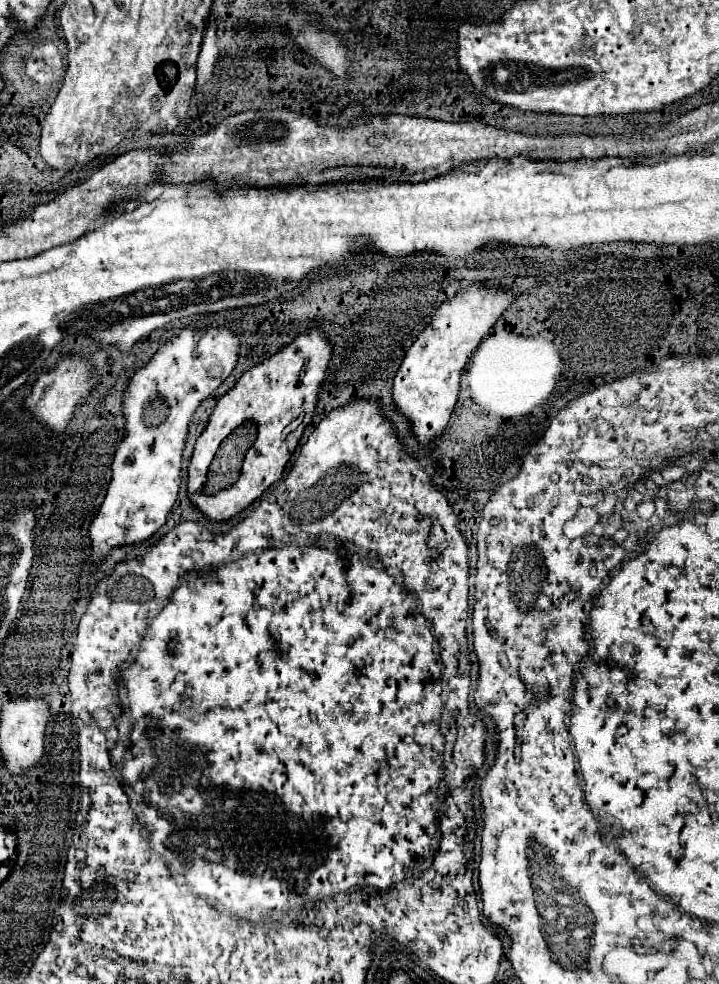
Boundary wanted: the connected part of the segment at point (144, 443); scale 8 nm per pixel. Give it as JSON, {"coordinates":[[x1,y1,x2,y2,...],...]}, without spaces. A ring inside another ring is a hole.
{"coordinates":[[228,327,182,329,176,337,164,341,158,351,144,363,128,381,122,395,122,415,126,421,126,437,118,443,112,461,112,481,106,499,92,521,90,539,94,549,94,563,98,563,110,549,126,543,138,543,152,537,164,523,176,503,182,483,182,451,188,437,188,425,200,403,218,389,218,385,234,371,238,363,240,337]]}

